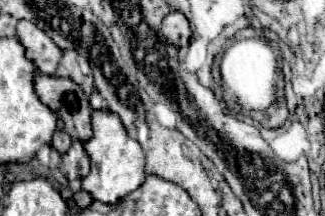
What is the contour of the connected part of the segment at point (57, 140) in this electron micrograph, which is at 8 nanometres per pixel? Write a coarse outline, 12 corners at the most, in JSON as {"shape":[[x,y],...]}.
{"shape":[[59,126],[51,146],[65,154],[71,146],[71,136]]}

